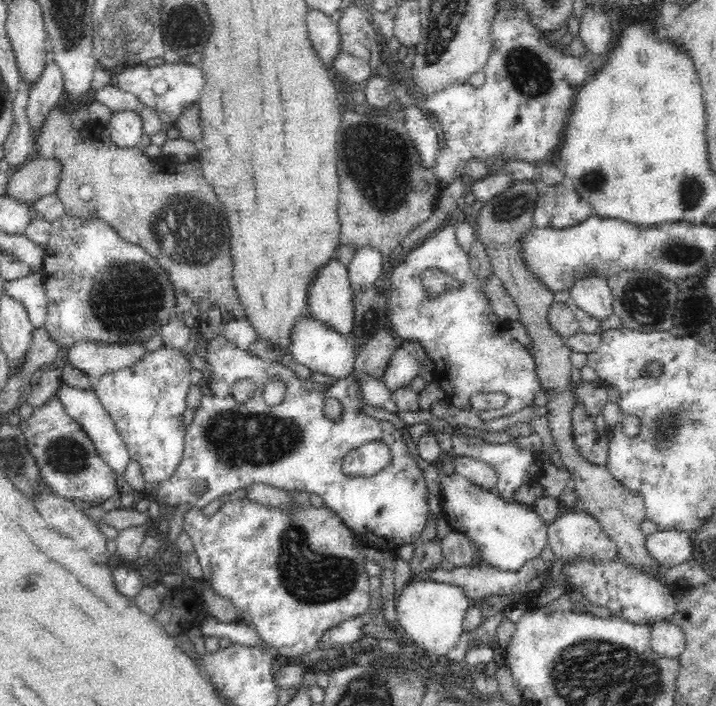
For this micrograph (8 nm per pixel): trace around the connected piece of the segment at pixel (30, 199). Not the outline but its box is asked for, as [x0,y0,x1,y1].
[5,158,61,204]

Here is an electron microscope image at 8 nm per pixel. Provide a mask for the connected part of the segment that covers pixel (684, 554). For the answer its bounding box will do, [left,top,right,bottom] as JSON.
[645,529,692,568]

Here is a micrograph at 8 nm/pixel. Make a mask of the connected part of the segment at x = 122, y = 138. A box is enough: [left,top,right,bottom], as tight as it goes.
[107,110,143,148]

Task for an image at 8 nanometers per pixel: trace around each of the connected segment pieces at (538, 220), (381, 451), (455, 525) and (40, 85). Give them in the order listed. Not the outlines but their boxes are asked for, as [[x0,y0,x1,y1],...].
[[534,180,593,228],[342,442,392,477],[437,469,548,572],[26,61,64,142]]

